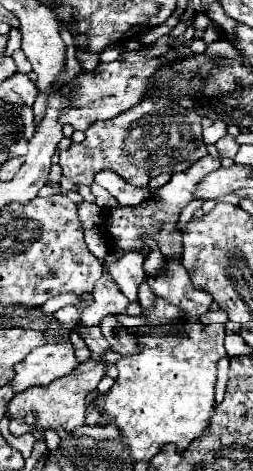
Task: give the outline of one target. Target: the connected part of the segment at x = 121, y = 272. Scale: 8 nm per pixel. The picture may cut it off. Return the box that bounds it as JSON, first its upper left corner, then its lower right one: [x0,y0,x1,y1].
[103,250,147,302]

